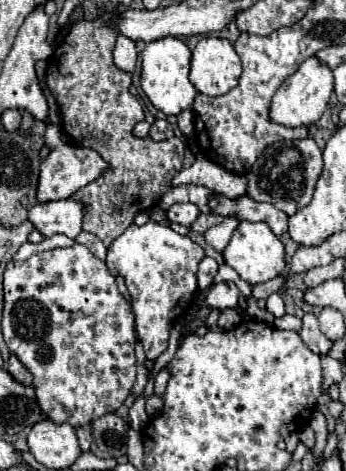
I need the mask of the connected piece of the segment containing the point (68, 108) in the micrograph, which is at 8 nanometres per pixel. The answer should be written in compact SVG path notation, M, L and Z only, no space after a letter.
M103 19L81 21L71 27L49 59L47 85L61 105L63 131L69 135L69 143L99 151L111 165L103 177L91 181L71 197L87 205L83 231L95 233L103 245L109 247L133 223L135 213L153 207L169 189L169 181L183 167L185 145L177 137L159 143L149 137L133 137L131 129L143 121L145 115L139 101L129 93L131 75L121 73L113 65L117 37L101 21Z

